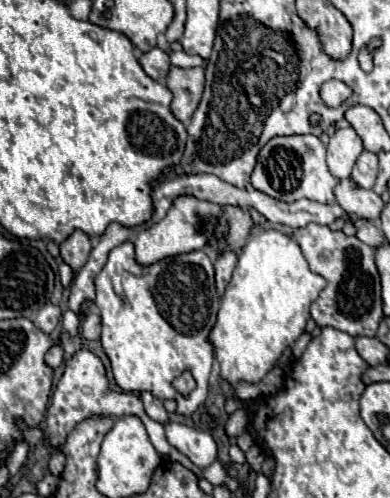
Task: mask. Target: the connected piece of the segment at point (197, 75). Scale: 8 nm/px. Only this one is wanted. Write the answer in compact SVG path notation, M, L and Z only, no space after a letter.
M170 67L166 85L174 93L172 113L176 115L176 119L188 125L204 91L204 69L202 67L192 67L192 69Z

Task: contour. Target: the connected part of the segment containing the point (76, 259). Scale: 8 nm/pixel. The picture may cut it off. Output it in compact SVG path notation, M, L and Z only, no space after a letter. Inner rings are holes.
M76 231L60 245L60 257L64 259L64 263L68 263L72 267L74 273L78 273L84 267L84 263L88 261L90 249L92 249L90 237L84 235L82 231Z

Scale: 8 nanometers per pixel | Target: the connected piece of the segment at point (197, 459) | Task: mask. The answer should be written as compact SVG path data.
M168 421L166 437L172 447L184 453L196 467L206 469L218 459L218 449L208 431L200 431L182 423Z

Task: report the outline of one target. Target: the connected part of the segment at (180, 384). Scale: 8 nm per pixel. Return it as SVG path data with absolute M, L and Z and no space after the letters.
M184 371L182 377L176 379L176 387L178 387L178 391L184 395L184 397L187 397L195 388L195 381L189 371Z

